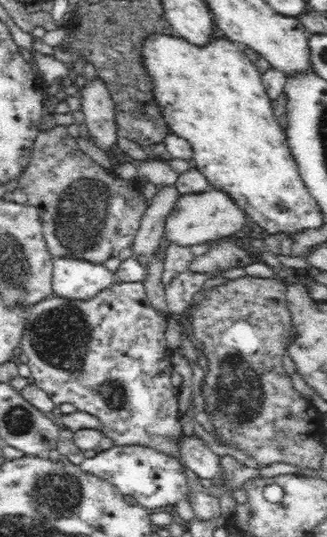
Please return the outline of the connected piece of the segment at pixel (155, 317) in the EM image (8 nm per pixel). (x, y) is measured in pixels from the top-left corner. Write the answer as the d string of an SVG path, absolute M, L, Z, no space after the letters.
M122 282L110 285L96 296L83 300L62 300L50 298L44 304L28 306L25 312L25 329L21 341L22 354L28 357L26 365L32 371L34 385L47 392L55 406L72 404L77 412L94 416L100 421L100 432L107 436L113 446L144 446L154 451L170 455L180 461L187 479L188 492L195 518L209 520L221 516L218 498L210 488L202 485L202 480L186 467L181 458L179 442L184 438L179 414L179 392L173 386L171 363L173 351L168 349L166 329L168 314L160 312L148 300L146 289L141 282Z

